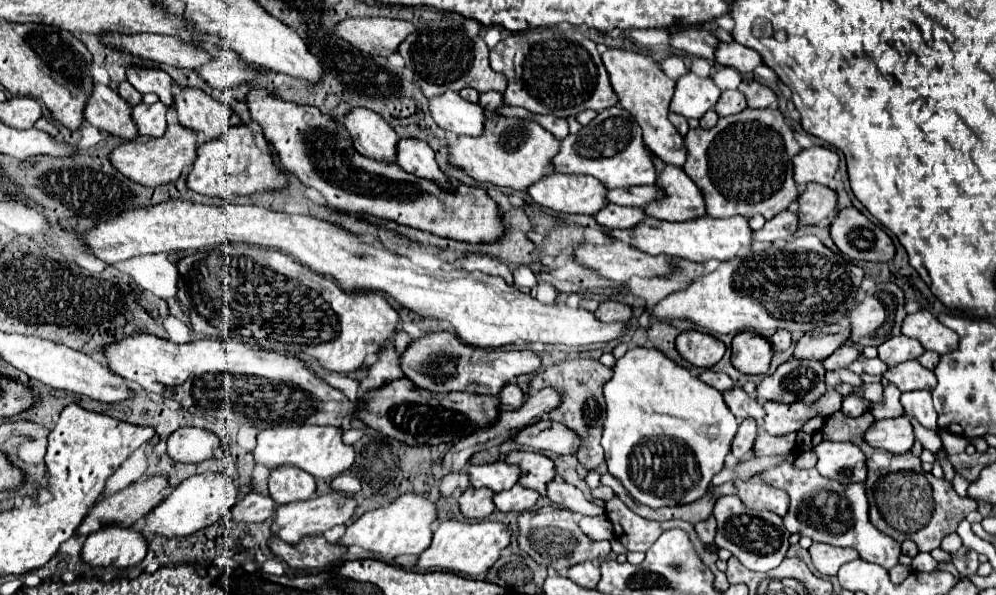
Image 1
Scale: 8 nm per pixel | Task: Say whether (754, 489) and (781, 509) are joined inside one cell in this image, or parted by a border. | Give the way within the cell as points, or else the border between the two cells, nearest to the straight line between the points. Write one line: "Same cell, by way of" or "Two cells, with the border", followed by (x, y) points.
Same cell, by way of (758, 498)

